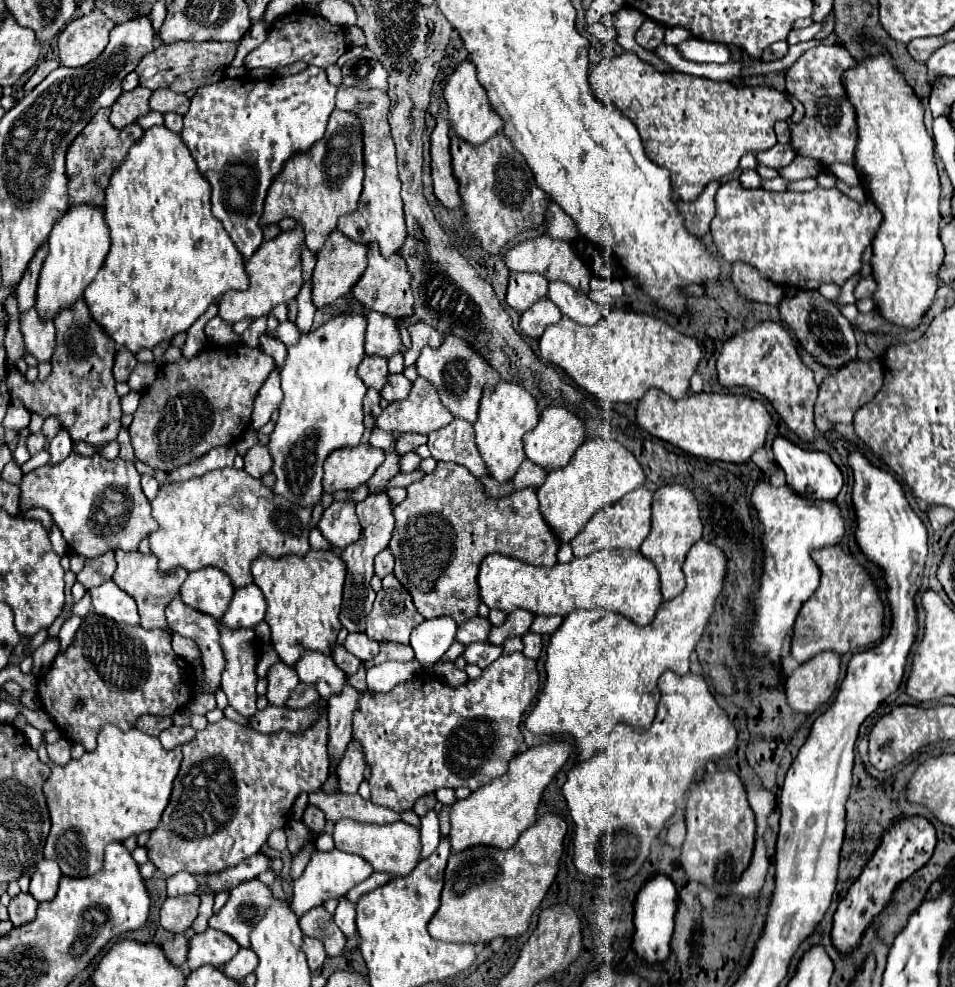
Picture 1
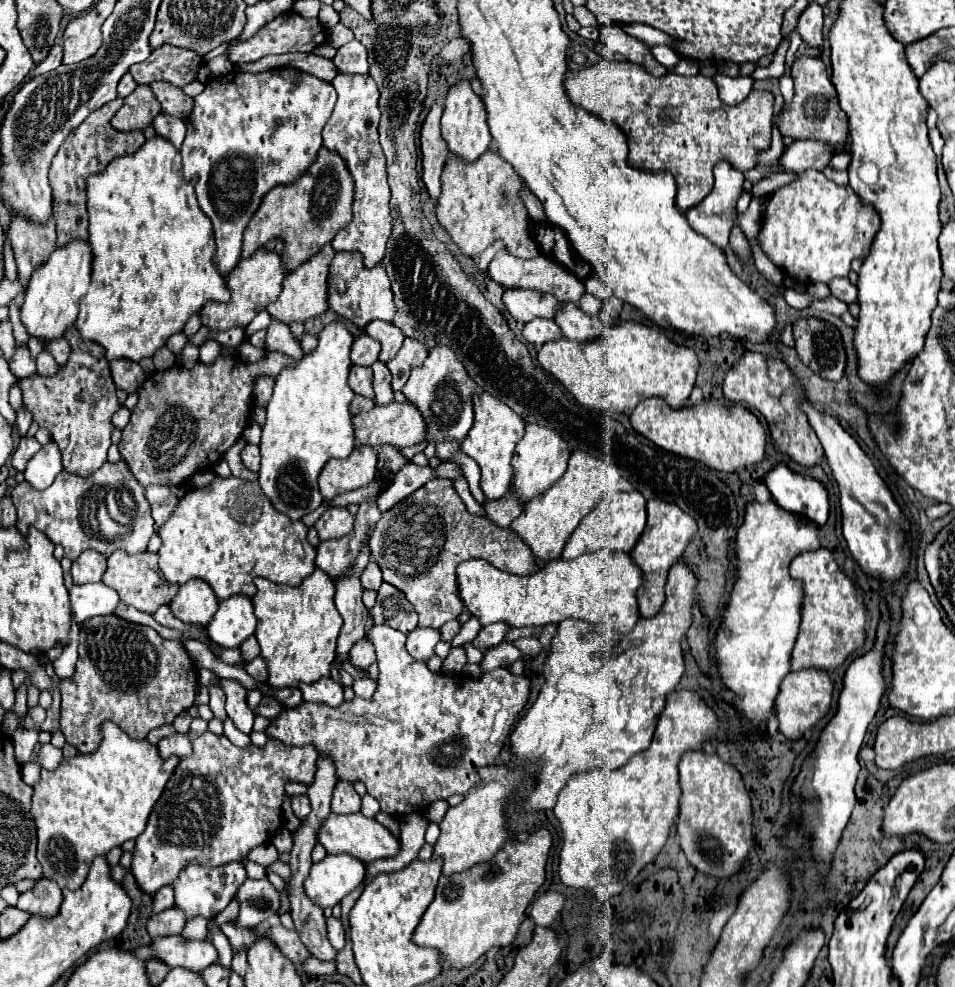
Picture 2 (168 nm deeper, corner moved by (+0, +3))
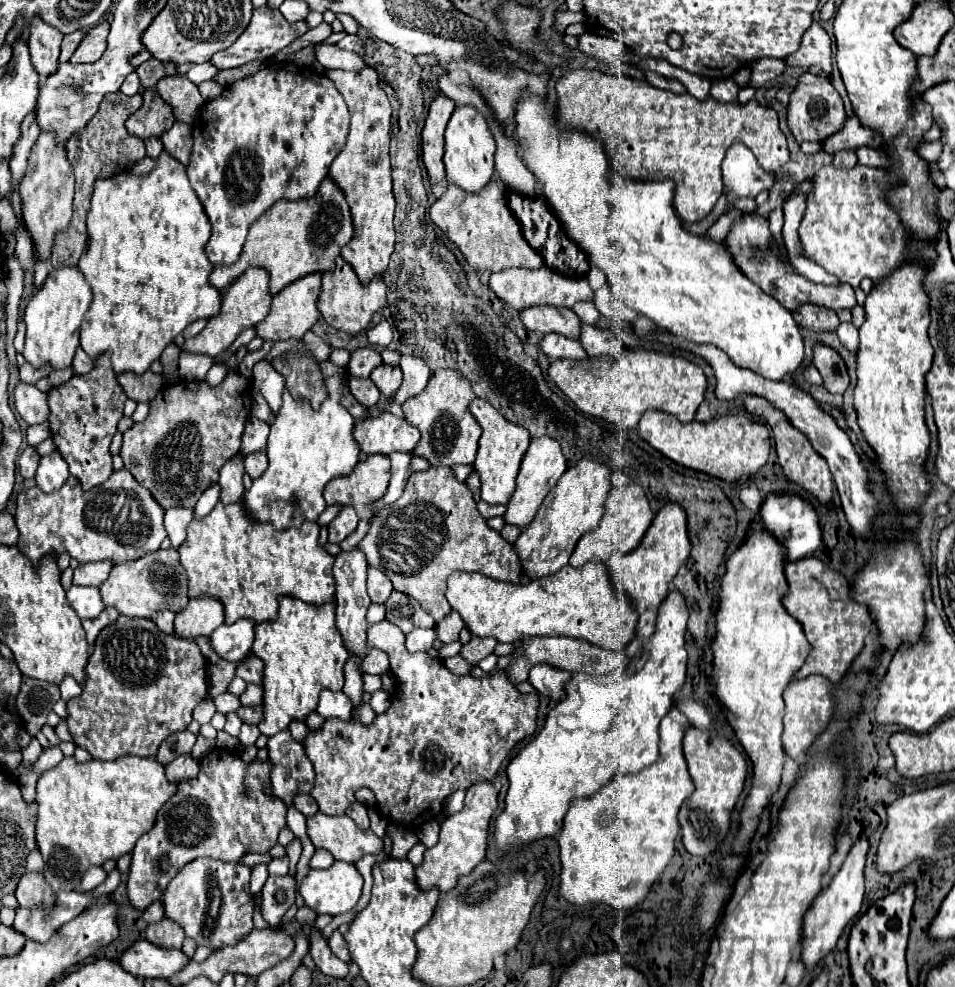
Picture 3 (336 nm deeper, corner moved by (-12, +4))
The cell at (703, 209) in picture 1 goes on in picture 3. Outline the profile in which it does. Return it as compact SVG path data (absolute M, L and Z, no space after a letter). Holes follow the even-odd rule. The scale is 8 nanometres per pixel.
M732 144L722 162L722 182L726 202L740 198L756 198L760 190L772 186L774 176L764 172L756 162L756 156L744 148L744 144Z

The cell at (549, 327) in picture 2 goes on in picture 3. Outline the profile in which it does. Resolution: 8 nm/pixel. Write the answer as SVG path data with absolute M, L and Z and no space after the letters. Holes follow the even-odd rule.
M556 332L546 334L540 340L540 348L550 358L576 358L576 360L586 358L586 352L584 352L580 340L574 340L568 336L558 336Z

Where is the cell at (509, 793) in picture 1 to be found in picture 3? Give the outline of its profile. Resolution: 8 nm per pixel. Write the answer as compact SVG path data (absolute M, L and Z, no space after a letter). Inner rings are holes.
M482 780L466 790L464 808L442 822L438 844L424 852L424 862L416 870L420 888L428 890L432 886L438 886L440 892L454 888L460 876L472 872L472 868L476 868L486 858L486 848L488 848L486 838L488 838L490 818L496 812L496 808L498 808L498 790L494 788L492 782Z

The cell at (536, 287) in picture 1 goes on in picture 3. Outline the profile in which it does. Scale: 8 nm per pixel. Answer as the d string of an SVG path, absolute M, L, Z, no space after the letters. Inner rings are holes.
M532 306L520 312L522 324L540 334L558 332L568 338L578 338L580 334L580 318L572 308L556 308L556 306Z

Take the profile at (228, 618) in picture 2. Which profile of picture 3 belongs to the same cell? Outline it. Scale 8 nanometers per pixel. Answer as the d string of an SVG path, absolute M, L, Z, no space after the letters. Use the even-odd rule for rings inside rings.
M236 620L234 624L222 624L210 634L214 650L220 658L238 662L246 658L254 644L254 622L252 620Z

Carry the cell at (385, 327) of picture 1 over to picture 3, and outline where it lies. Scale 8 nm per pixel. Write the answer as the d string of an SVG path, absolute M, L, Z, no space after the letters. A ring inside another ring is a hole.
M366 346L366 348L358 348L352 352L350 362L348 362L348 372L350 372L350 376L368 378L372 374L372 370L380 364L382 364L380 352Z

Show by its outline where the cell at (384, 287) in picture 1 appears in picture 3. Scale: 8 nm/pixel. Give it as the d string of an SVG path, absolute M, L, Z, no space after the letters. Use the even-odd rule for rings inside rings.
M336 258L336 268L328 276L322 278L322 292L320 292L320 314L322 318L348 334L358 334L360 330L366 330L372 322L372 316L376 312L382 312L386 308L386 284L382 276L374 276L366 286L358 280L354 268L344 262L342 258Z

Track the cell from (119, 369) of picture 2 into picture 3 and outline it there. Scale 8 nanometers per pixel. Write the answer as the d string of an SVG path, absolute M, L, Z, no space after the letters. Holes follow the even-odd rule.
M146 370L144 374L124 372L118 376L118 382L128 394L128 398L136 402L150 402L162 388L162 374L154 374L152 370Z

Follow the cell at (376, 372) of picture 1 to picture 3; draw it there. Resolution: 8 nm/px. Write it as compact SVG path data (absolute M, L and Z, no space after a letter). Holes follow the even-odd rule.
M350 376L350 392L360 404L364 404L368 408L372 408L382 396L370 378L352 378Z

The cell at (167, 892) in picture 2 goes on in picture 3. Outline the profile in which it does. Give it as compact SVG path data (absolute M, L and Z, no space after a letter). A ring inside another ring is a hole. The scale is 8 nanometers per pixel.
M156 902L156 904L148 906L146 912L144 912L144 920L146 920L148 924L160 922L162 918L164 918L164 904L162 904L162 902Z

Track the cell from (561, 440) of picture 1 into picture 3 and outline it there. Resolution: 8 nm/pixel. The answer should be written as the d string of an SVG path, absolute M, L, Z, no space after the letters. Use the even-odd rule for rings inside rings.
M550 436L532 438L530 448L524 454L524 460L522 460L522 466L520 466L520 474L516 478L516 492L512 494L510 502L506 504L504 520L514 524L514 526L518 526L518 528L528 526L530 520L536 516L542 500L556 486L556 482L566 472L566 468L568 468L568 460L564 458L564 452L562 452L562 446L560 446L558 440L554 440Z

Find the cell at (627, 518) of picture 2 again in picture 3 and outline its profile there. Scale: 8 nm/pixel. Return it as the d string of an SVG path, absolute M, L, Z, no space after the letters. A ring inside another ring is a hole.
M630 484L626 488L614 488L608 494L606 512L604 512L598 528L594 528L592 532L588 532L586 536L580 538L576 550L574 550L572 558L570 558L570 564L572 566L582 566L584 562L590 562L590 560L606 562L612 554L632 552L642 542L646 530L652 524L652 518L654 518L654 514L650 510L648 498L646 498L644 490L638 484Z

